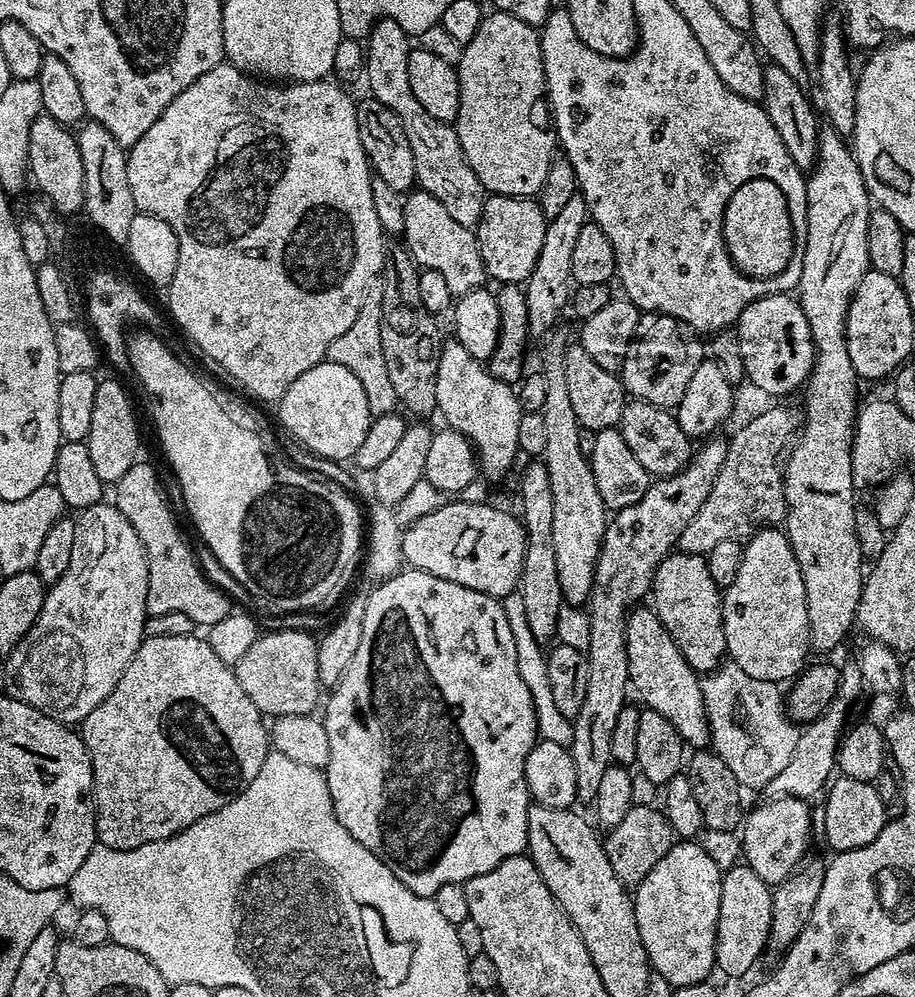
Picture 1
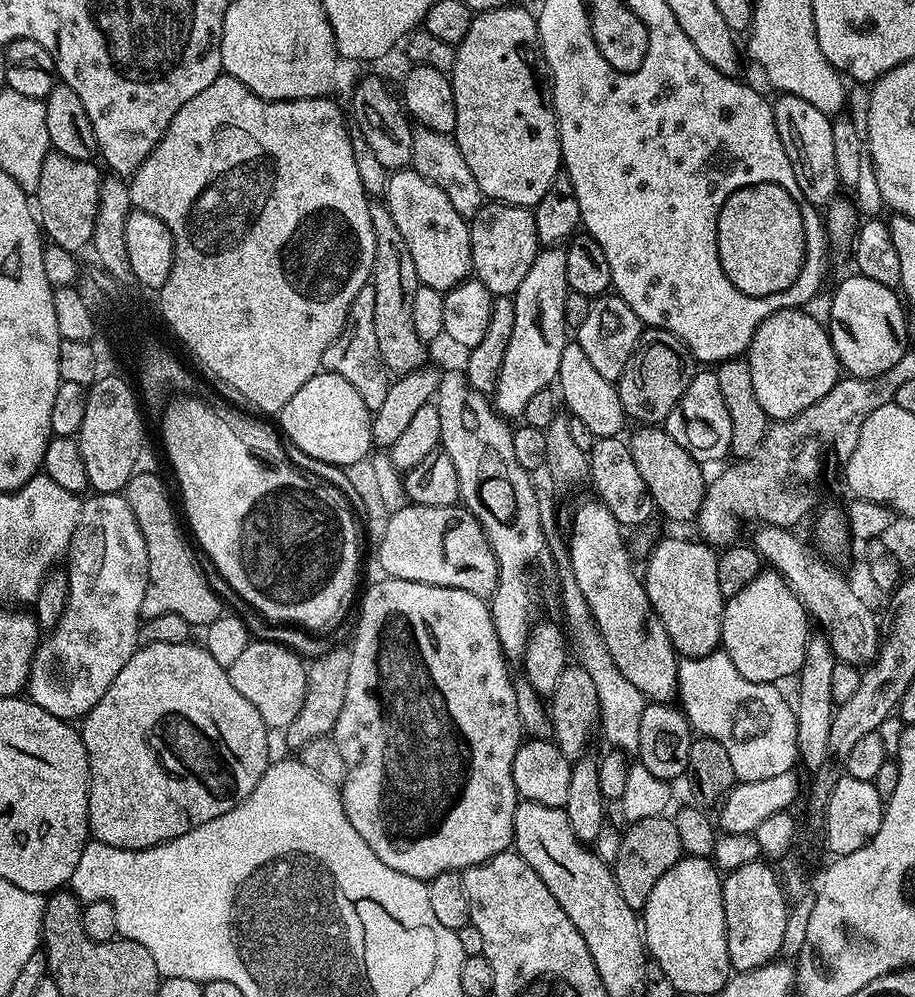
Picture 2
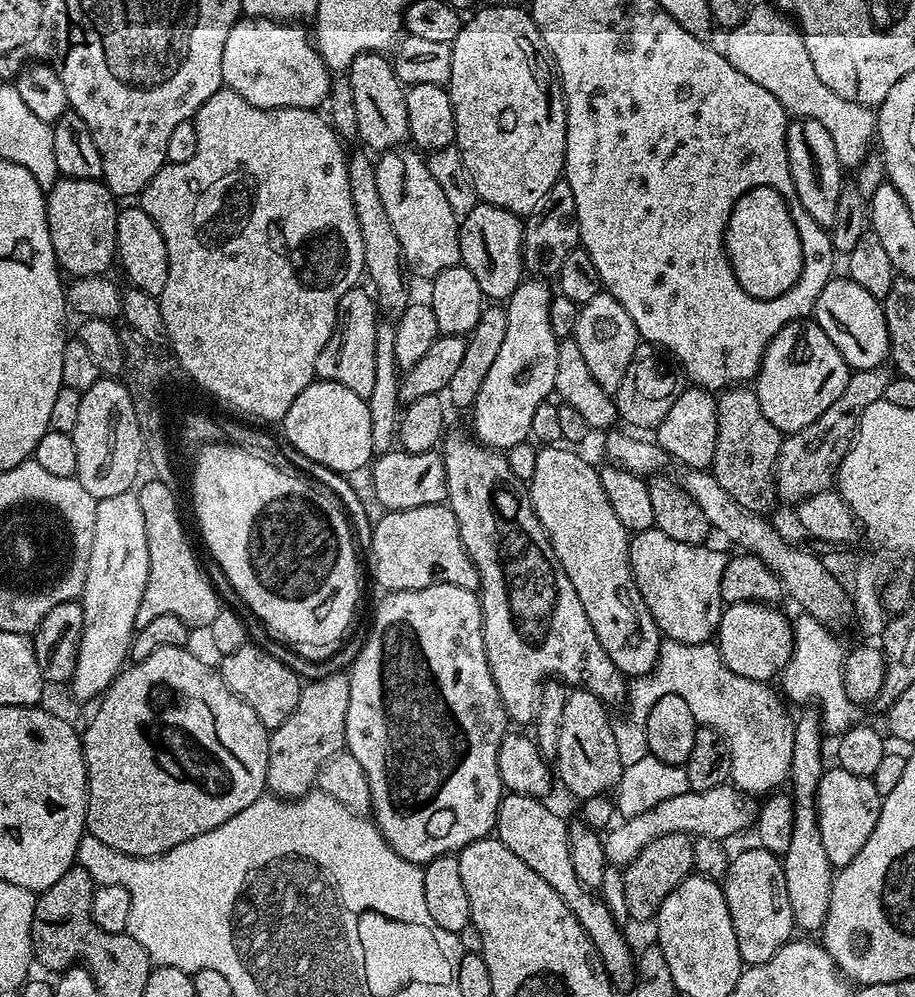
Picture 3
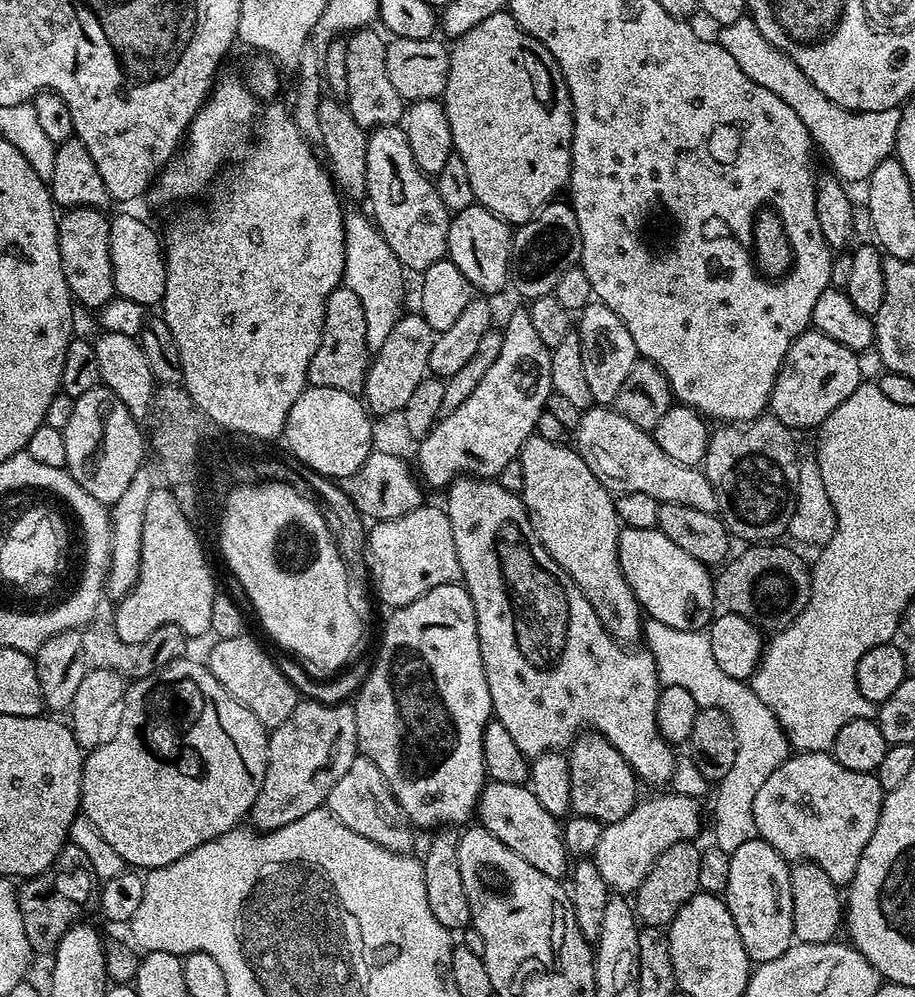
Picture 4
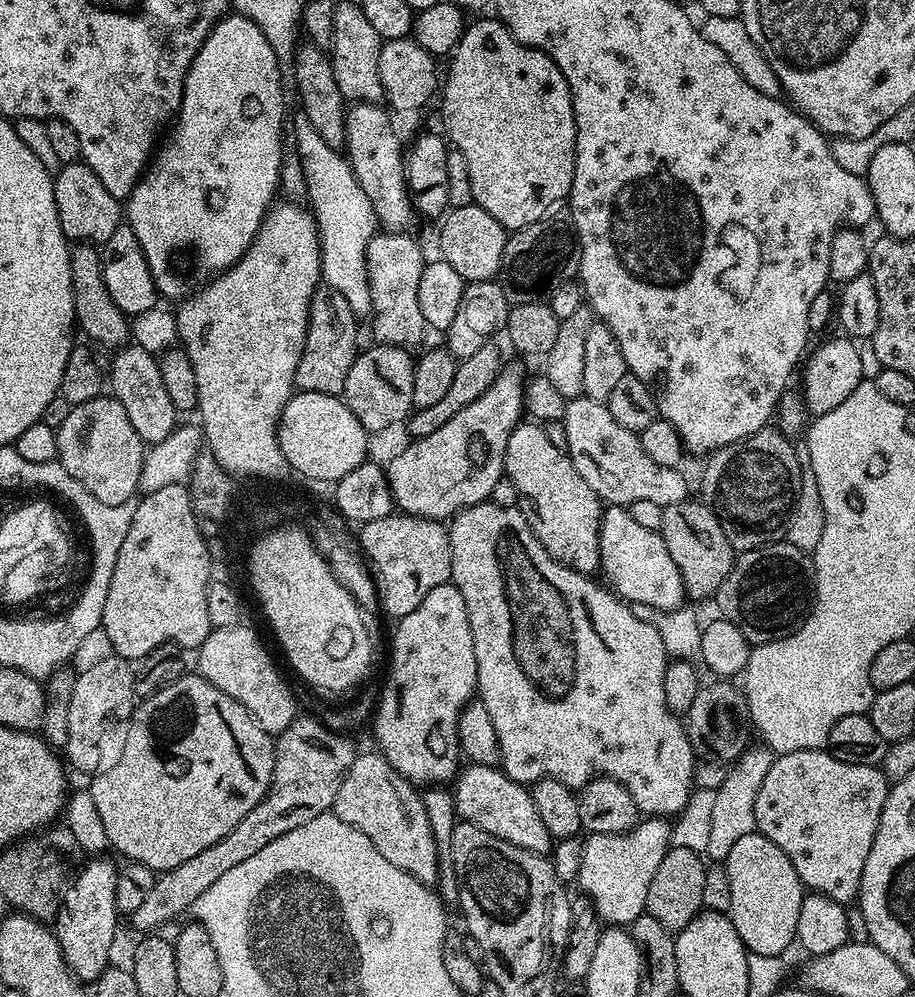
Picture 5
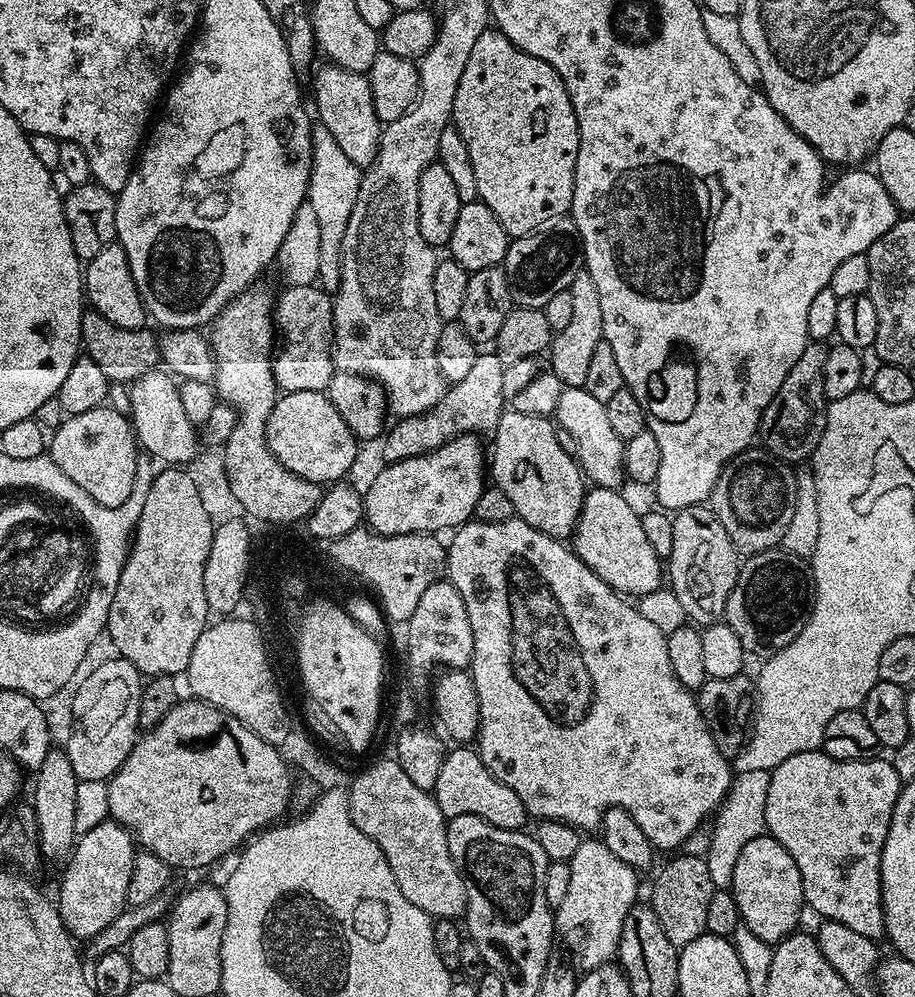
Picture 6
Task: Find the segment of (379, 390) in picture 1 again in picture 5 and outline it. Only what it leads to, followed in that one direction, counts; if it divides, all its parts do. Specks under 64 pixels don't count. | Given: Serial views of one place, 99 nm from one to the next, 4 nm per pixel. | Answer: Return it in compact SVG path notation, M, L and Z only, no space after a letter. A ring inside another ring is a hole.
M327 286L317 288L308 311L306 346L302 350L302 358L296 371L295 387L299 391L331 396L340 396L343 393L346 374L350 374L350 366L354 366L358 355L356 323L358 317L350 308L345 295Z

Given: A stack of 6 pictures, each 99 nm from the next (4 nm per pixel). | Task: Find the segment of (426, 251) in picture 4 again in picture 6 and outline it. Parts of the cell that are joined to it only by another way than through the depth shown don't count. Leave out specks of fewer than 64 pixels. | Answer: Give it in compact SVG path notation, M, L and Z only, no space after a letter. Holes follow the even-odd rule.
M331 62L325 68L317 67L312 80L312 96L316 99L318 124L330 130L339 149L361 170L371 168L380 149L382 125L374 114L374 102L367 75L339 68Z

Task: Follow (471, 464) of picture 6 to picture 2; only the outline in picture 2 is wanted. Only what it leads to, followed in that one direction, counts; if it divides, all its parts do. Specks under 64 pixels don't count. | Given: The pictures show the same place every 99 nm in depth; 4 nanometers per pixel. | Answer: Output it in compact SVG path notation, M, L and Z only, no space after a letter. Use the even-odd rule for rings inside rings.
M544 246L536 253L534 266L512 296L514 302L514 330L510 333L510 346L506 346L506 358L502 358L502 370L494 393L494 407L505 418L523 417L526 402L538 394L538 390L556 384L558 361L562 350L570 342L570 329L564 322L566 294L570 291L566 282L566 254L560 246Z

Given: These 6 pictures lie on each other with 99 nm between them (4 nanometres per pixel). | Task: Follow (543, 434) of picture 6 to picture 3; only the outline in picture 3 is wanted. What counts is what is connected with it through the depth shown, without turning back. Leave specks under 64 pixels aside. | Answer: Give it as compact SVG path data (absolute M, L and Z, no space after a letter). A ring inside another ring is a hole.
M544 446L537 451L538 463L530 482L532 505L562 570L566 570L566 578L570 578L570 586L574 586L574 594L578 594L578 602L582 602L582 610L586 610L586 618L590 618L598 642L602 642L602 650L625 677L646 676L656 664L662 633L634 582L628 553L630 533L618 522L610 498L602 490L597 465L587 464L576 452L568 446Z

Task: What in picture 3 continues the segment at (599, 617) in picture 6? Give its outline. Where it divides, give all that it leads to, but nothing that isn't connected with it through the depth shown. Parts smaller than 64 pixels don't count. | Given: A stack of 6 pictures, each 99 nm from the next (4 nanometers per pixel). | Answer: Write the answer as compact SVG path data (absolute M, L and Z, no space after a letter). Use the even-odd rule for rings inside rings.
M451 432L442 440L448 491L446 503L458 522L462 546L480 575L478 595L486 658L494 686L498 686L498 694L502 698L504 713L513 725L531 725L536 715L536 702L540 699L540 688L549 678L568 686L585 688L598 699L611 702L619 692L621 695L625 691L626 677L617 670L614 662L610 662L606 650L602 650L602 642L598 642L590 626L590 618L586 618L586 610L582 610L582 602L578 602L578 594L574 594L574 586L570 586L570 578L566 578L566 570L562 570L548 535L536 516L529 485L510 470L510 462L503 451L484 447L471 435Z

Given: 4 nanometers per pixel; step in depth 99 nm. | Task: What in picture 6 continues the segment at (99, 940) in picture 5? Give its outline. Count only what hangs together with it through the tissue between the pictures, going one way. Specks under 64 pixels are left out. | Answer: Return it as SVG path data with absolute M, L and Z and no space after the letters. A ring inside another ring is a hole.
M105 818L77 839L71 856L63 865L64 877L60 880L60 917L66 930L80 942L97 936L118 914L123 912L128 899L130 870L134 870L134 858L138 848L131 835L115 820Z

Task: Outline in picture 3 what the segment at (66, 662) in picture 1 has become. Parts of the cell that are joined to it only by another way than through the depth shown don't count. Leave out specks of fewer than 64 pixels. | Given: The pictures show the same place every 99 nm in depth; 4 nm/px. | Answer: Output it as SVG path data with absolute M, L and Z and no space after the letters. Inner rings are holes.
M123 492L97 501L94 542L84 575L84 593L78 601L84 612L84 625L70 681L78 699L95 701L103 696L125 667L149 574L145 519L136 493Z

